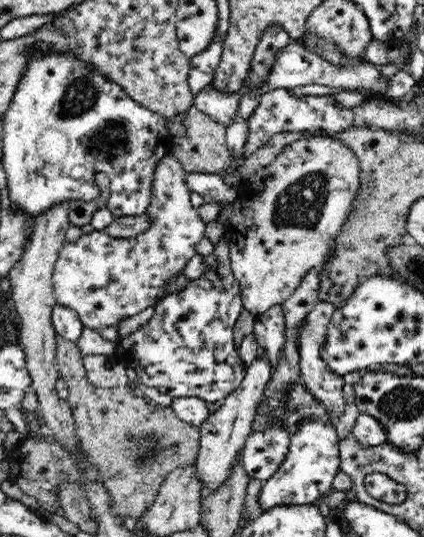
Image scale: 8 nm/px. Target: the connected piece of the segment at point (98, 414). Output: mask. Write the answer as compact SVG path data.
M59 334L55 336L55 340L57 349L55 349L54 353L54 362L55 365L57 365L57 371L59 371L61 377L65 379L68 386L69 396L66 398L66 403L70 406L73 419L75 420L78 444L80 444L80 448L83 448L88 460L91 461L93 465L96 465L96 468L99 468L100 480L103 480L104 487L108 489L108 493L112 497L111 507L113 508L113 513L117 513L121 519L129 518L129 516L131 518L138 518L147 512L149 506L152 506L161 483L165 480L165 477L169 474L169 472L171 472L171 470L177 468L178 465L189 465L195 462L200 447L199 429L196 426L177 418L171 406L161 406L161 404L156 405L155 402L152 402L145 396L136 397L133 393L131 393L132 387L129 385L123 385L123 398L113 398L113 392L117 392L117 390L111 390L111 388L107 390L107 388L95 387L94 384L91 384L87 378L86 368L84 367L84 356L82 355L81 350L77 347L77 344L67 340L64 336Z

